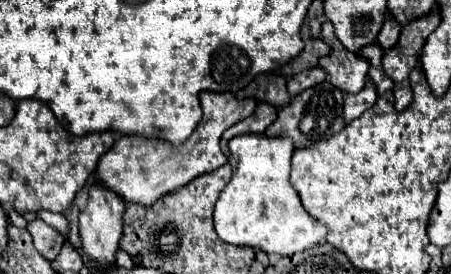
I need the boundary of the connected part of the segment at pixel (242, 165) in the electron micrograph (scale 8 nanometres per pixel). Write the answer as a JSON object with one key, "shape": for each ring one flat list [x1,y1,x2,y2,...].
{"shape":[[243,134,229,140,229,150,237,154,239,168,223,188,215,204,215,232,227,244,251,246,265,254,291,256,321,244,327,228,315,222,299,202,289,184,293,142,289,138,267,138,263,134]]}

